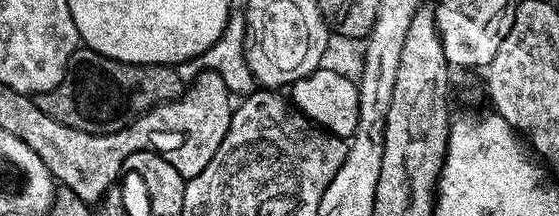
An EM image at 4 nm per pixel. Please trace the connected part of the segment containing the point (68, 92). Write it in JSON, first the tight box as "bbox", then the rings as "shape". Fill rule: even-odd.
{"bbox":[36,47,184,133],"shape":[[[79,47],[70,60],[64,79],[52,91],[44,91],[37,94],[36,100],[40,111],[56,123],[64,123],[76,131],[88,131],[89,133],[115,133],[125,125],[131,125],[140,115],[144,115],[157,105],[165,101],[176,101],[184,92],[184,78],[178,74],[177,68],[172,65],[133,65],[117,61],[111,57],[105,57],[94,53],[91,49]]]}

